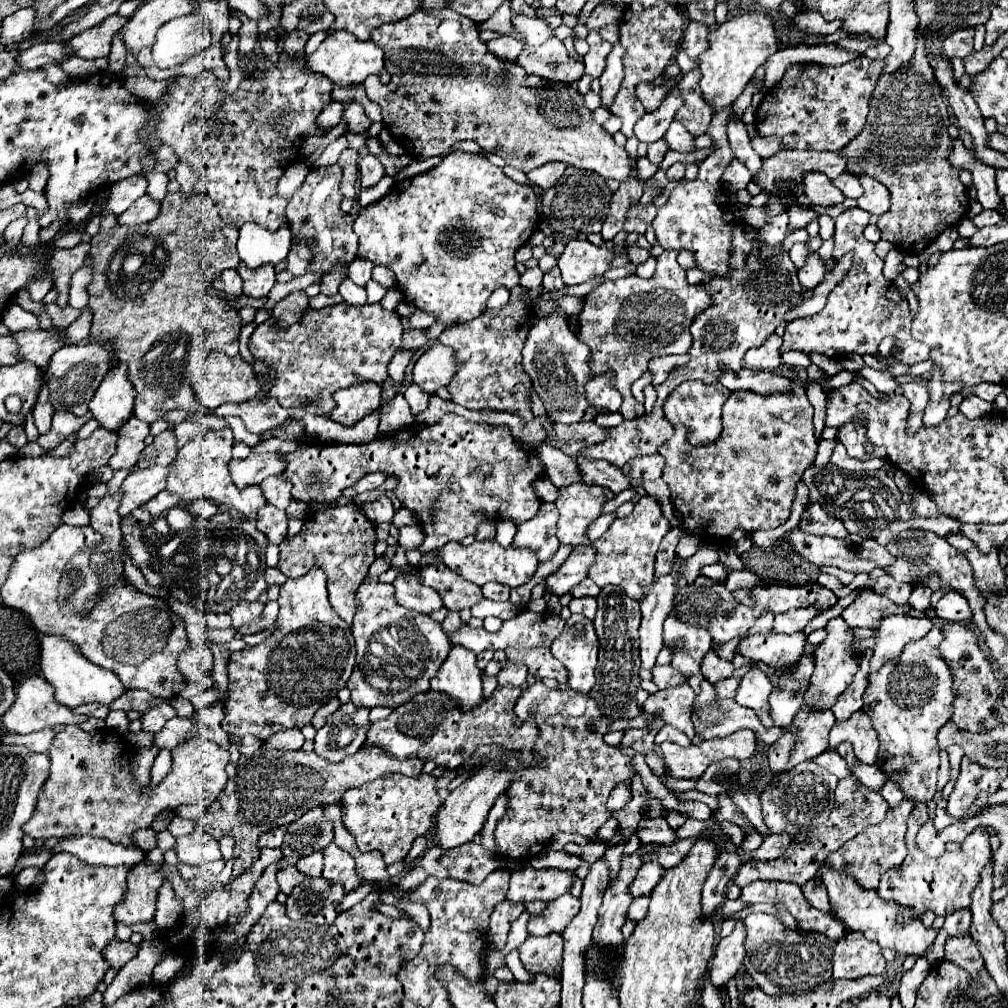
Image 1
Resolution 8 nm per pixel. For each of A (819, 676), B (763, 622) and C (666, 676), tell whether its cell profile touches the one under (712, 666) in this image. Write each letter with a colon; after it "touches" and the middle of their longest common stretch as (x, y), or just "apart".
A: apart
B: apart
C: apart

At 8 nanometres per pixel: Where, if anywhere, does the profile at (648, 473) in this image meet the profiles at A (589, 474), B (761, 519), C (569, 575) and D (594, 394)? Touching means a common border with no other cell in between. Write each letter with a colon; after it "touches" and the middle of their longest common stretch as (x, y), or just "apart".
A: touches (625, 473)
B: touches (664, 463)
C: apart
D: apart

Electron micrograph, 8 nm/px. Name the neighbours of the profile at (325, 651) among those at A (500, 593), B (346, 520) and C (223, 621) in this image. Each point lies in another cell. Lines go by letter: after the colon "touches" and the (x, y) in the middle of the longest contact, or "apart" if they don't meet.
A: apart
B: touches (326, 589)
C: apart

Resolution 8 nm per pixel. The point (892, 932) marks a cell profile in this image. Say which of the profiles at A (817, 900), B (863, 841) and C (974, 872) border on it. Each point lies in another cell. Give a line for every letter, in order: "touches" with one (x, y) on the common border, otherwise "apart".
A: touches (827, 897)
B: touches (852, 877)
C: touches (897, 903)

